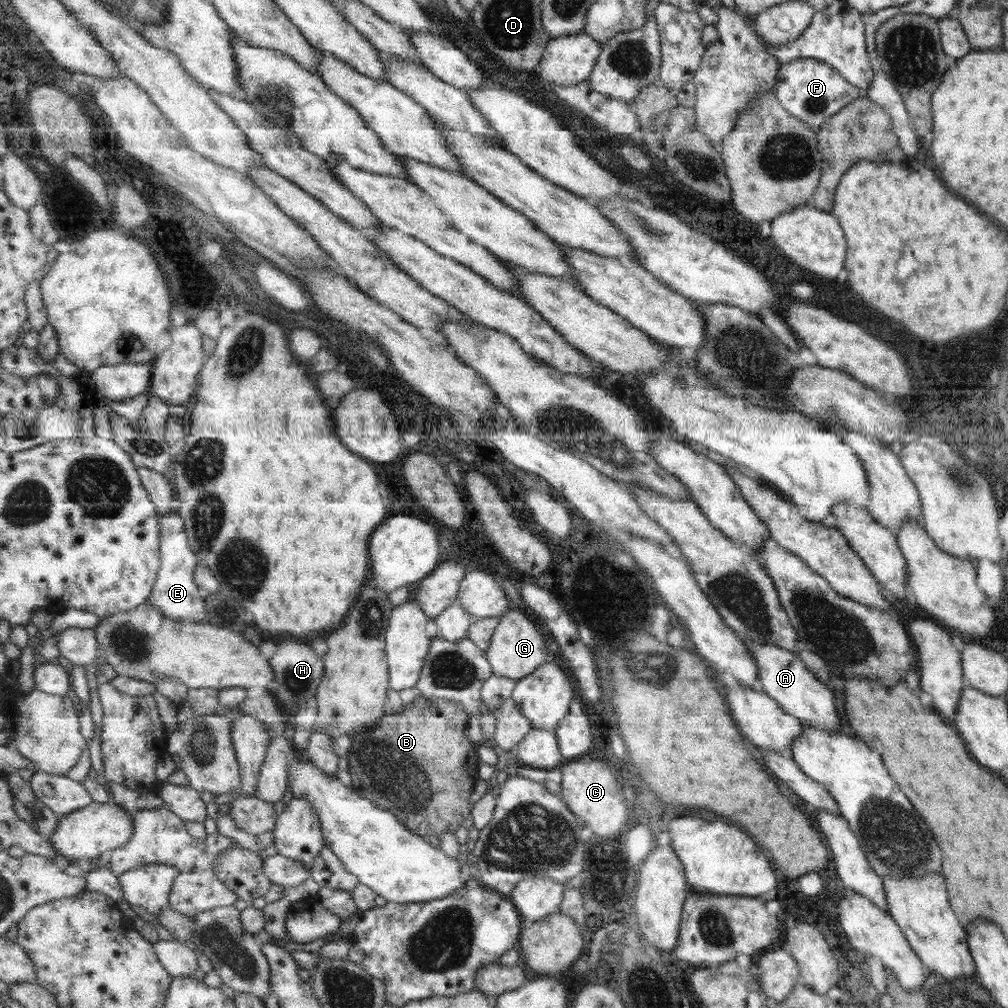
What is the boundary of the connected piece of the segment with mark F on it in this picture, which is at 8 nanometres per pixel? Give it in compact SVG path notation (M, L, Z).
M796 58L778 63L773 91L779 105L814 132L819 130L831 115L861 95L861 92L841 78L833 67L814 58Z

